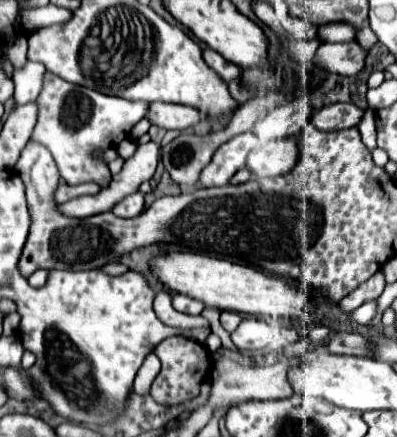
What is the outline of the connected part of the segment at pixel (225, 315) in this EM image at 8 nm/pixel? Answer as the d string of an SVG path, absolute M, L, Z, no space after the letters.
M227 310L221 312L221 324L227 332L233 332L239 326L239 322L241 322L241 316L237 312L227 312Z

